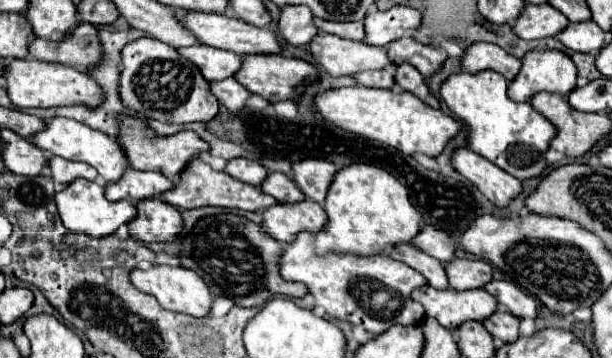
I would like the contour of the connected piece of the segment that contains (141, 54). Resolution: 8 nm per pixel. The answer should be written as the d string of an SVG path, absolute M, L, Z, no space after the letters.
M144 36L126 44L120 56L122 72L118 92L128 110L168 124L208 122L216 116L220 102L208 92L208 82L200 76L200 70L190 60L180 58L176 48Z

